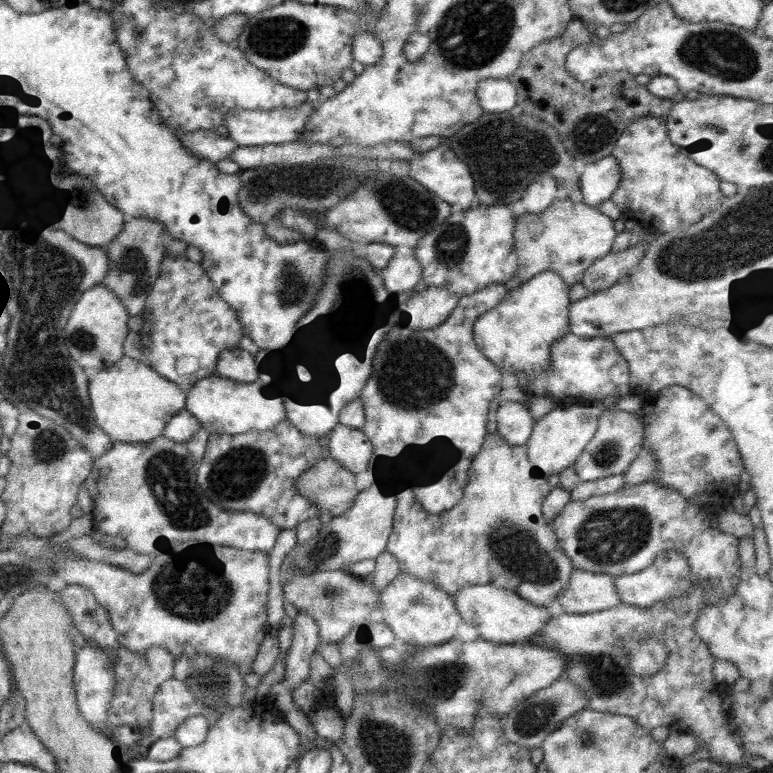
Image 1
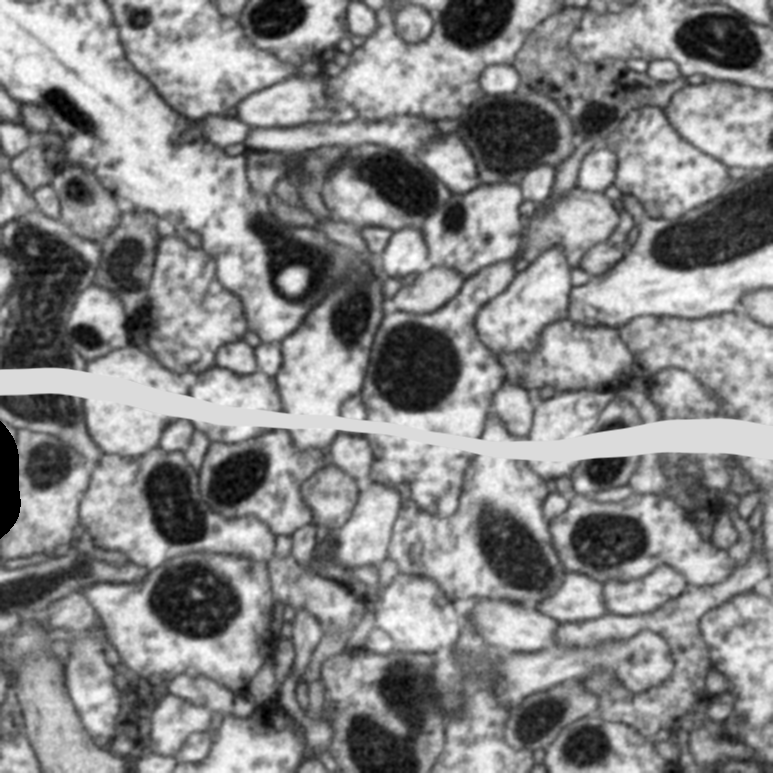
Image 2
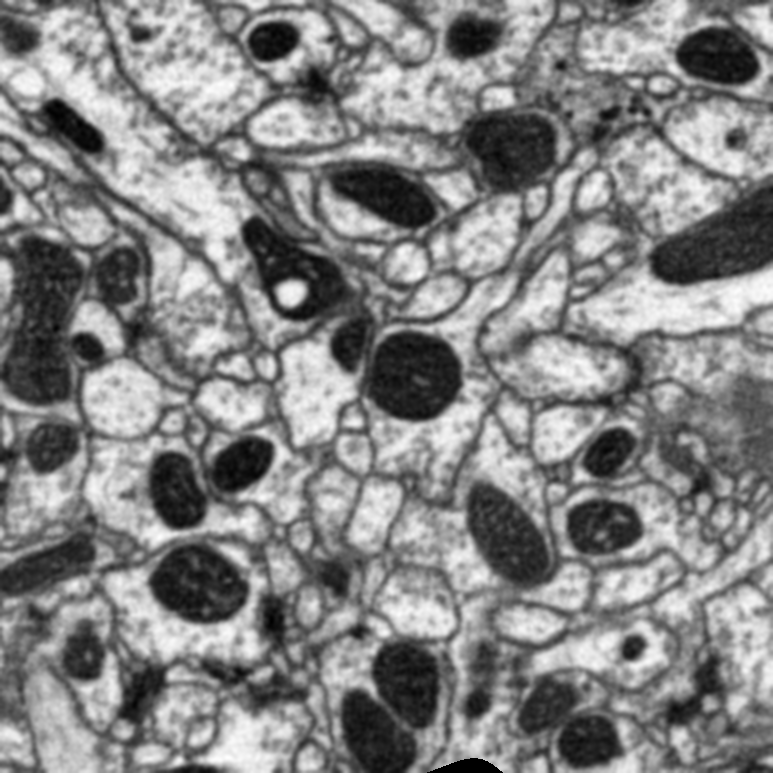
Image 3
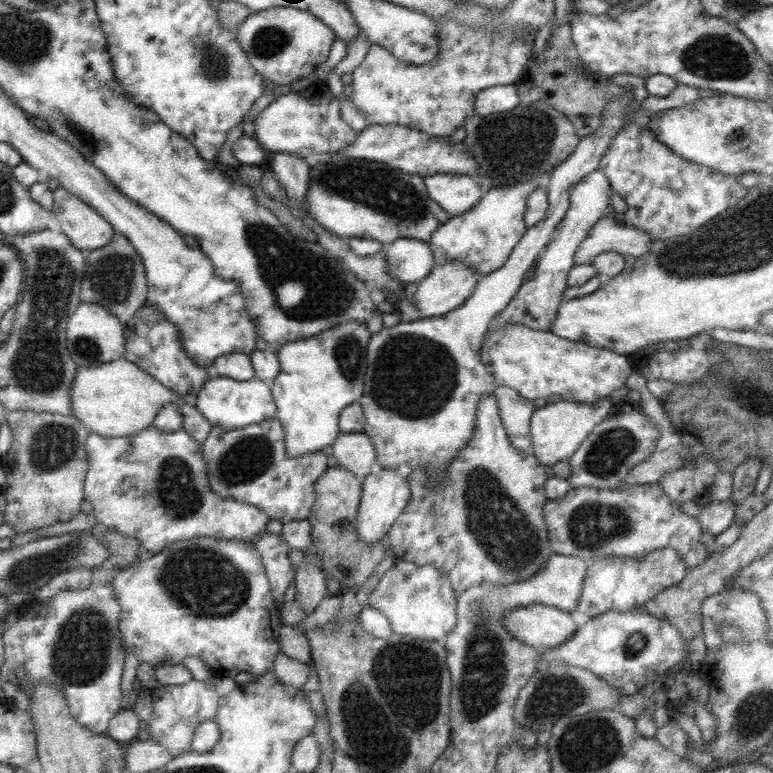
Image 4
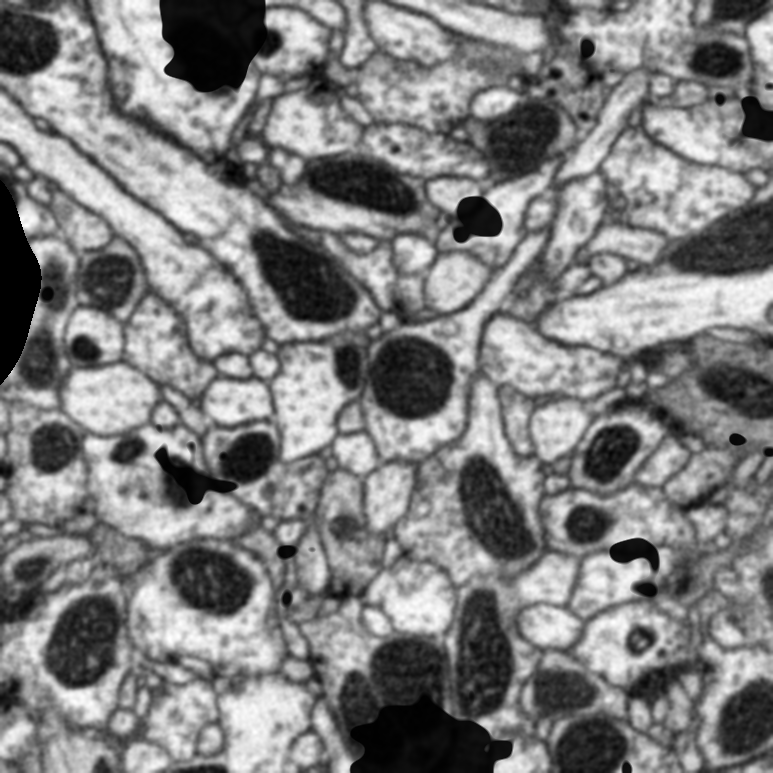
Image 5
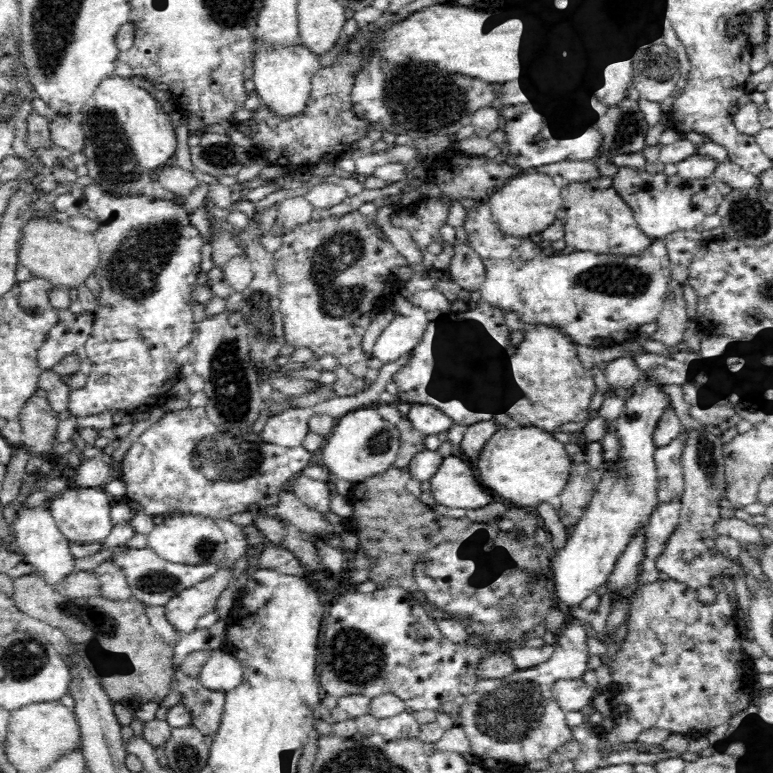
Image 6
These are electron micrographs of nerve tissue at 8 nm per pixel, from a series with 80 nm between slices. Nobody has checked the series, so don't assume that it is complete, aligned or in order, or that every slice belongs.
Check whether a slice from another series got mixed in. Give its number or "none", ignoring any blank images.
6

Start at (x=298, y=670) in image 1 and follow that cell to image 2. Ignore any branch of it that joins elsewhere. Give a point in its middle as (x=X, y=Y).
(x=305, y=633)

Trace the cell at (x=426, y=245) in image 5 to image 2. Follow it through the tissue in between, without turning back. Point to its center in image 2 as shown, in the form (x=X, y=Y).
(x=406, y=251)

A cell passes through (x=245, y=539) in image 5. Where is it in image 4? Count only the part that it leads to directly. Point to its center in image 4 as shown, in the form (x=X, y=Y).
(x=274, y=552)

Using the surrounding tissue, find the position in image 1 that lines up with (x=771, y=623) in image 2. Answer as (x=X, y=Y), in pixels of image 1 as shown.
(x=772, y=612)

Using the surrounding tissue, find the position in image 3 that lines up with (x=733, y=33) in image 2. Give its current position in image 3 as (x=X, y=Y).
(x=732, y=48)

